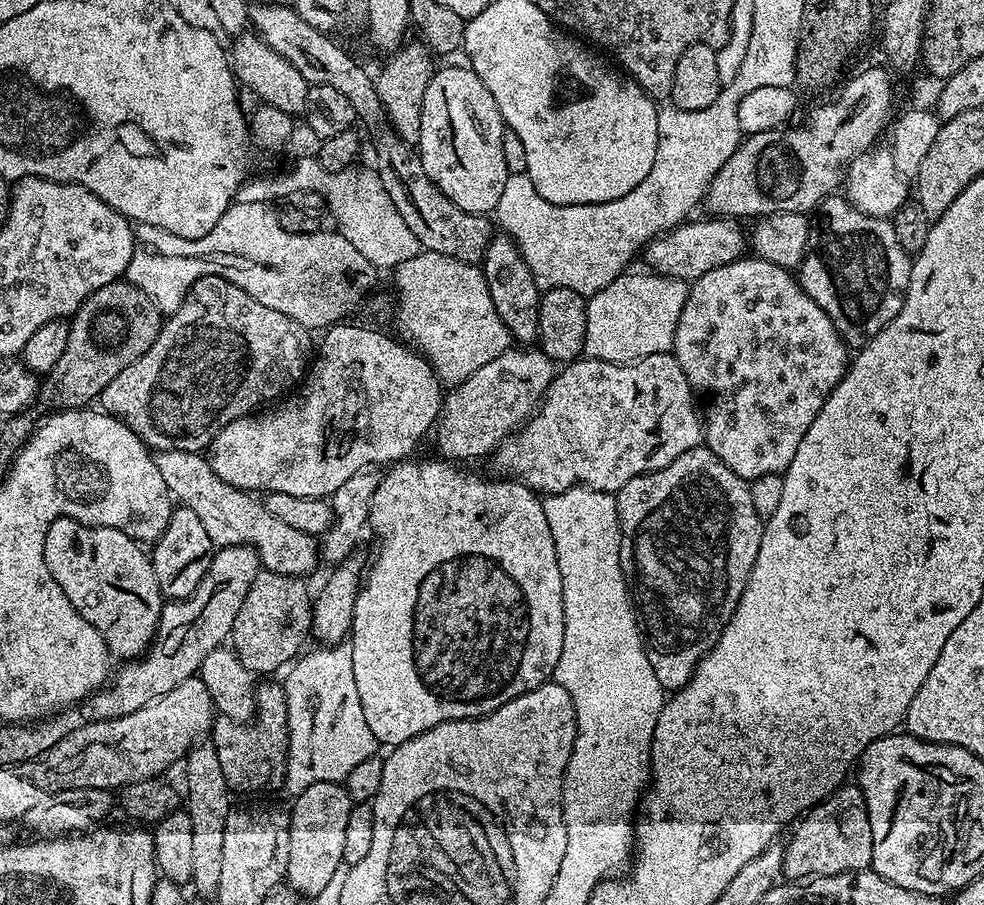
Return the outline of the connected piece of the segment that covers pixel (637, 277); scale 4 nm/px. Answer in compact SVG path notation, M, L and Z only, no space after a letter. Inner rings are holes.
M636 272L620 276L614 282L610 282L610 286L606 286L602 290L598 290L593 296L587 297L588 309L586 310L586 342L584 343L583 355L590 360L601 360L602 362L614 362L615 364L635 364L637 360L646 358L650 354L662 354L663 352L672 352L672 343L674 342L674 334L678 330L678 318L682 314L682 306L686 306L686 298L688 297L689 285L683 280L674 280L671 276L662 276L659 274L647 274Z

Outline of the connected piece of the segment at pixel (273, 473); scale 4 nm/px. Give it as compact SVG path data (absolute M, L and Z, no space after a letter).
M335 323L323 333L325 336L320 340L320 357L317 360L315 357L314 367L305 375L299 387L295 389L292 395L296 396L289 395L283 402L277 403L267 410L260 410L255 414L249 414L238 418L234 422L230 422L212 439L206 455L208 461L212 463L214 474L218 474L218 478L222 478L222 482L230 482L230 486L243 488L246 492L256 494L281 492L282 494L294 494L302 498L310 498L311 496L324 498L329 495L330 486L337 486L340 483L346 482L348 478L355 474L358 468L364 465L388 466L391 460L400 460L403 456L410 455L415 450L416 443L427 432L429 435L433 431L435 422L440 416L440 406L442 403L442 391L440 392L440 388L442 389L442 381L436 375L432 365L419 352L405 346L399 339L393 338L391 340L384 332L375 332L372 328L363 328L360 324L348 323Z

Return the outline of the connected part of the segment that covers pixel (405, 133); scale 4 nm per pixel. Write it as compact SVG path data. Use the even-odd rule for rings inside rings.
M422 42L405 43L399 47L380 73L375 73L376 93L384 107L384 115L391 131L403 138L404 143L412 146L420 139L422 130L422 98L426 98L426 86L430 86L430 78L434 71L433 53Z

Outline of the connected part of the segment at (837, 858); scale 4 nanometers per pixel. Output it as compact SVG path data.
M859 786L848 787L837 788L791 829L792 841L783 845L783 875L789 881L796 882L801 878L843 872L860 872L871 865L872 835L864 795Z

